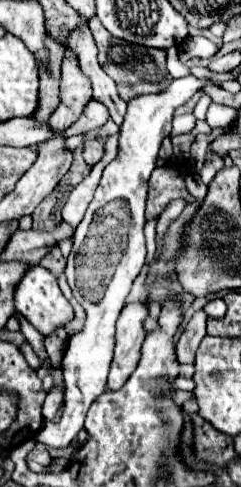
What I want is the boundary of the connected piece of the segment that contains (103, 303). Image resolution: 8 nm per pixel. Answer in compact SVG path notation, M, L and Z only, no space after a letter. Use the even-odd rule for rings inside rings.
M193 75L173 79L169 89L157 95L141 95L129 101L125 121L119 131L119 147L115 159L105 167L101 183L95 191L93 201L75 229L75 241L67 259L65 275L73 297L83 305L87 319L85 327L73 335L63 355L63 377L65 377L65 407L57 423L45 420L37 433L37 441L53 449L69 447L77 433L83 429L85 413L89 405L107 389L109 365L113 359L113 337L115 321L125 307L127 293L139 271L145 265L145 203L147 203L147 181L151 171L157 167L157 151L165 135L171 133L171 119L175 107L187 103L195 91L203 87L205 79Z

